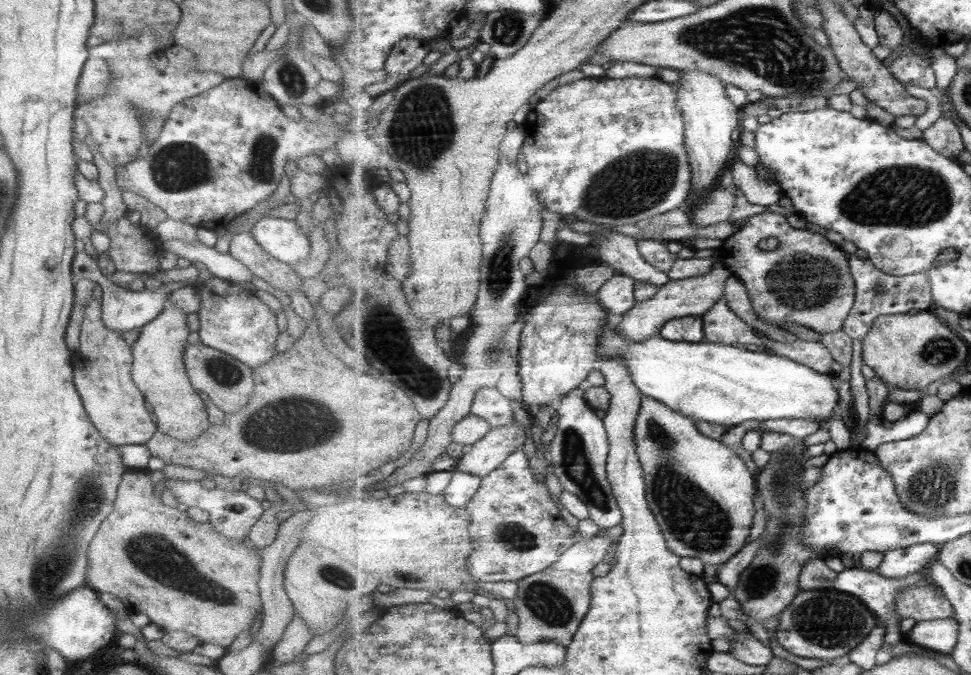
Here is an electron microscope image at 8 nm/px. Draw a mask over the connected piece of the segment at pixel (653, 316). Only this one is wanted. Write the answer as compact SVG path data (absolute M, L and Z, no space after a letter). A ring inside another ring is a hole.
M717 261L716 267L697 278L669 281L658 290L655 297L645 302L638 302L628 313L615 321L616 330L620 336L630 342L645 342L647 338L659 336L664 326L674 318L703 317L725 294L728 278L734 274L722 261Z

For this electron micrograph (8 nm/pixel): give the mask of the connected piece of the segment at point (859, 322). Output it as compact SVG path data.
M849 255L853 278L856 279L856 301L852 313L845 320L844 331L853 339L864 339L872 329L875 320L885 315L907 314L911 310L929 311L934 304L930 276L926 272L917 272L902 276L885 274L870 260Z

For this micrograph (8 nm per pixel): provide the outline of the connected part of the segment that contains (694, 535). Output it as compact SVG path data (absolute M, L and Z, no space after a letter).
M645 396L635 425L637 452L646 472L646 497L664 530L669 550L681 559L693 558L705 564L725 564L747 546L756 516L759 494L756 475L729 446L701 434L696 422L665 403Z

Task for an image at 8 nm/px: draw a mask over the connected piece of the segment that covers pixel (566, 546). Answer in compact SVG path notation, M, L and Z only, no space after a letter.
M522 449L511 454L497 470L483 479L472 502L466 506L473 517L470 530L475 538L468 570L469 574L479 581L519 584L523 579L553 567L553 564L578 541L577 532L563 520L545 483L537 481L531 472L530 462L531 459L527 458Z

